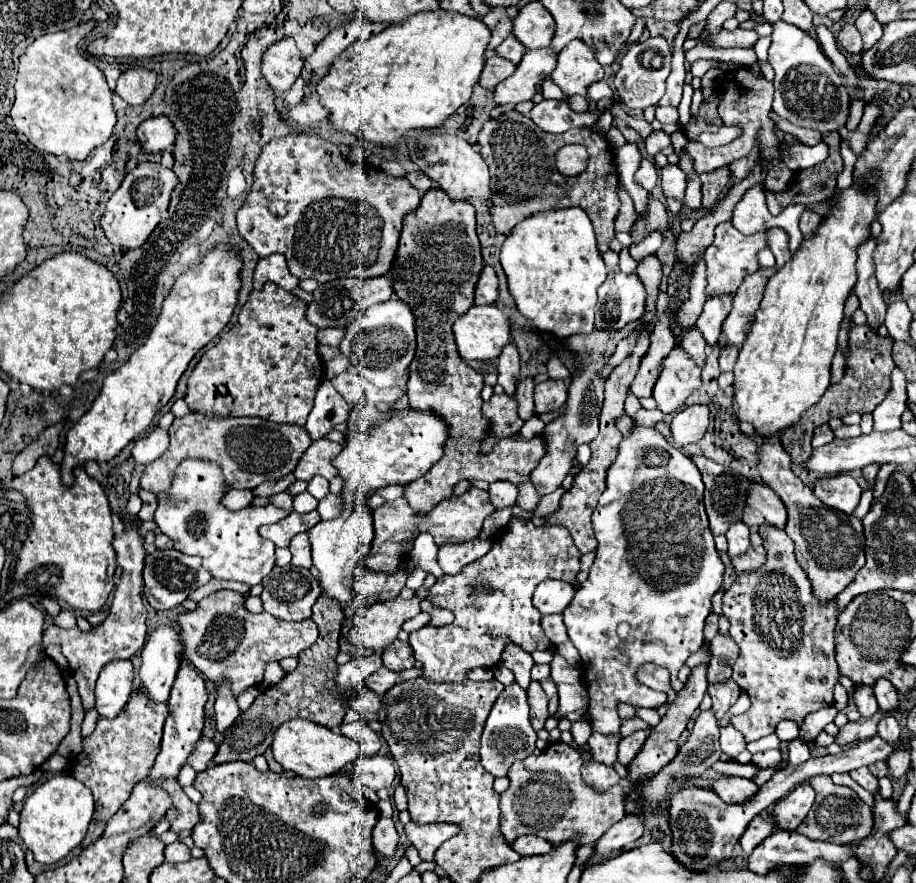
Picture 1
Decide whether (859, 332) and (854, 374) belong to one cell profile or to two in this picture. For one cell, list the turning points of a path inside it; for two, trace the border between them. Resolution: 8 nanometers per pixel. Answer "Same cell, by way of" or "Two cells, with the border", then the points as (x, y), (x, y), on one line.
Same cell, by way of (858, 355)

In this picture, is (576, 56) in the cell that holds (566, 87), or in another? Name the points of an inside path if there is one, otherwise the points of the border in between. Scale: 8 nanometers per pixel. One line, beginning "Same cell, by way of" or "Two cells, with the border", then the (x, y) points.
Same cell, by way of (570, 62)

